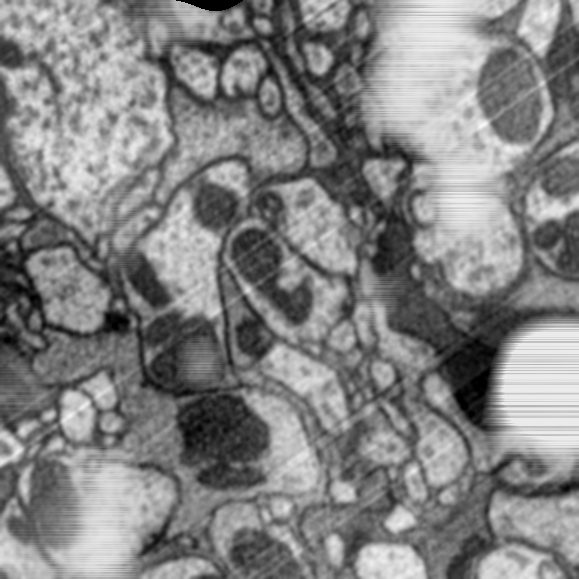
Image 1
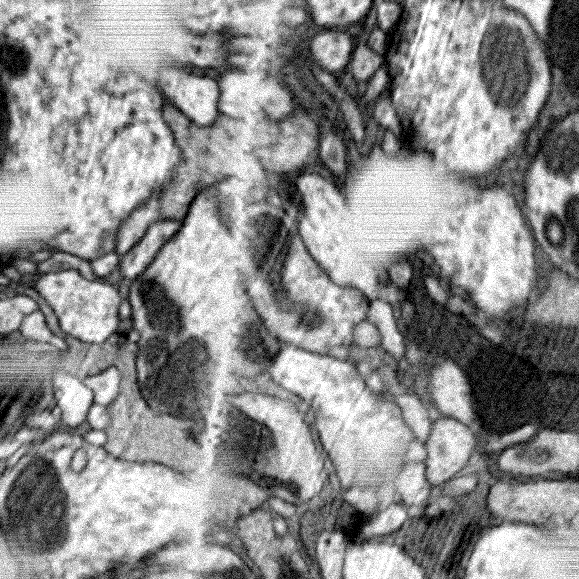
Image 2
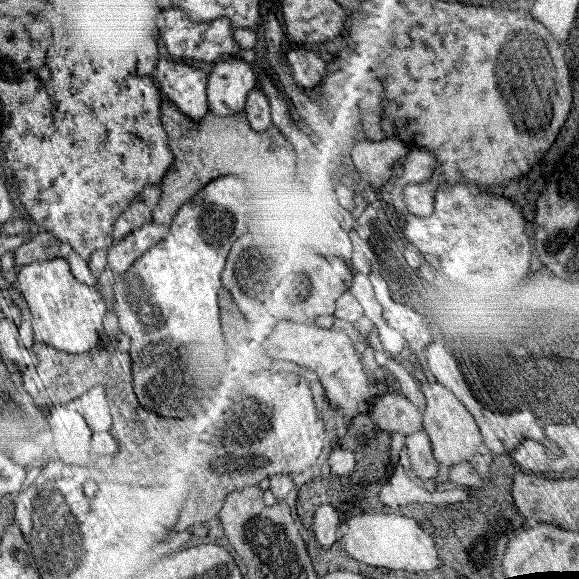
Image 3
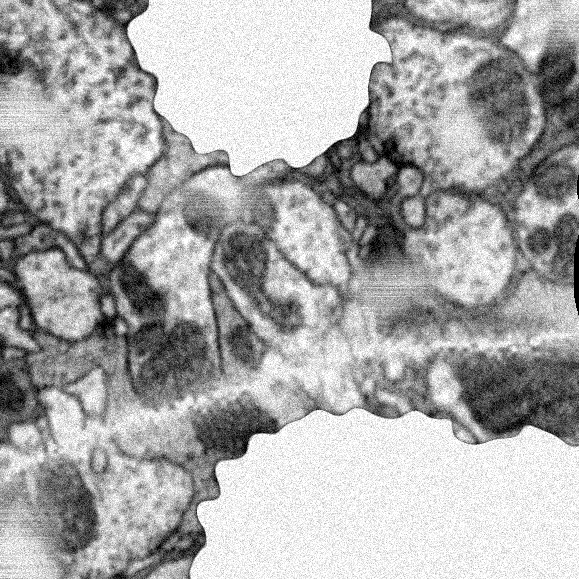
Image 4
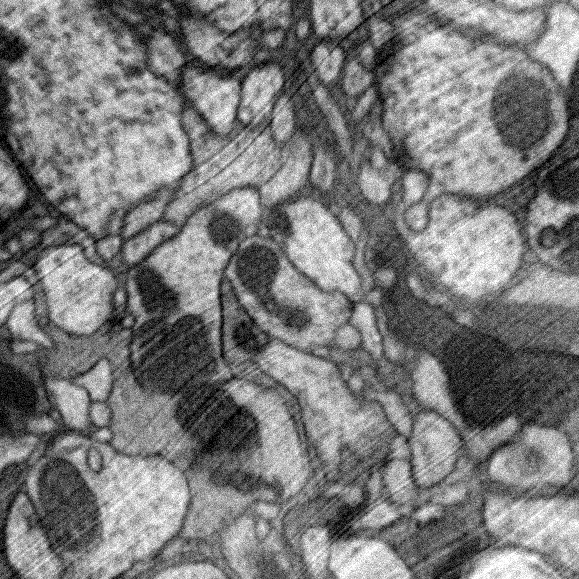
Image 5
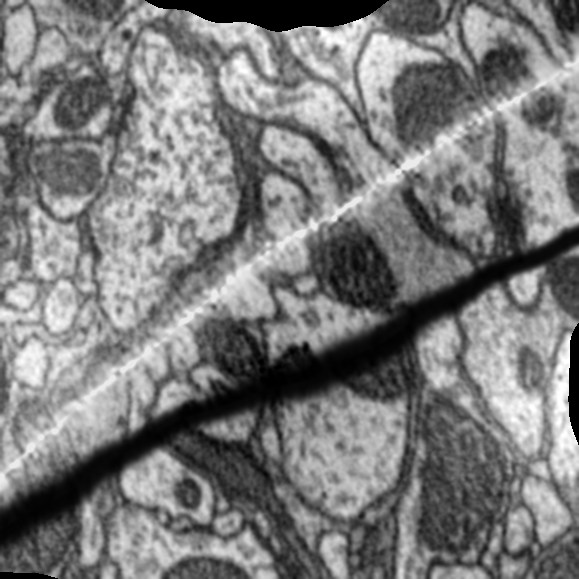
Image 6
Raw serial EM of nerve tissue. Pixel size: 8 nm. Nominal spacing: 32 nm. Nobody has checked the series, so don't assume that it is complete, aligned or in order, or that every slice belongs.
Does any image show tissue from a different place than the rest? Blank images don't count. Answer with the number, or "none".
6

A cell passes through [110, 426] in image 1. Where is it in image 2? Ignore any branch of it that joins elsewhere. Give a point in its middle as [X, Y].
[98, 417]

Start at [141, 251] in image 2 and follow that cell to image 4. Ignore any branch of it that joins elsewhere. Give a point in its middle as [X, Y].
[114, 247]

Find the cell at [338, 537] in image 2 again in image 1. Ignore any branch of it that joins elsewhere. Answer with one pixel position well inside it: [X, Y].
[337, 551]

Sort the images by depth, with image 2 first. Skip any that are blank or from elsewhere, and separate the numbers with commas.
2, 5, 4, 3, 1

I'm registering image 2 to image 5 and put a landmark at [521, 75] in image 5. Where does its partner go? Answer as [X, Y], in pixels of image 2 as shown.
[499, 23]

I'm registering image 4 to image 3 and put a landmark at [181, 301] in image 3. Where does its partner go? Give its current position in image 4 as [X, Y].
[174, 282]

